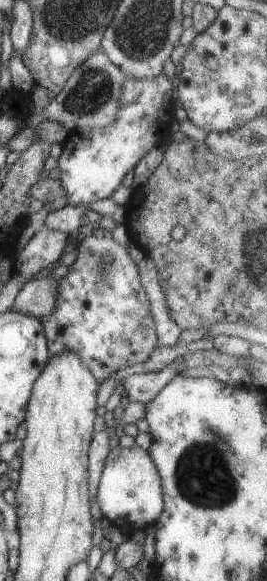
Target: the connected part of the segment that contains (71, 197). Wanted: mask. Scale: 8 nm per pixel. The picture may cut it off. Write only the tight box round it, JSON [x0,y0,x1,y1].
[57,72,175,205]

